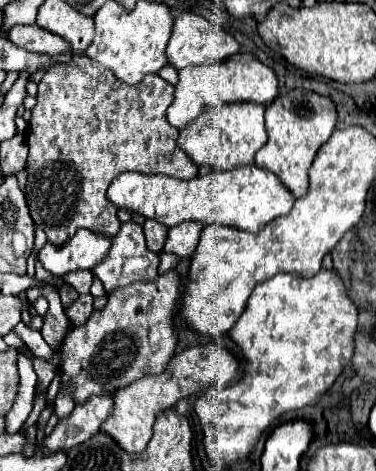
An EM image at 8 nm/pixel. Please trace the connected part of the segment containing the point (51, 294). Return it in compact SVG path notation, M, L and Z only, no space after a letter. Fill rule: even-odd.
M52 285L36 286L26 291L27 300L31 305L40 296L46 296L48 302L50 302L50 308L48 308L48 312L44 316L44 324L42 324L40 334L46 340L46 344L50 344L54 350L58 350L66 330L70 328L70 322L64 318L66 314L62 310L60 296Z

